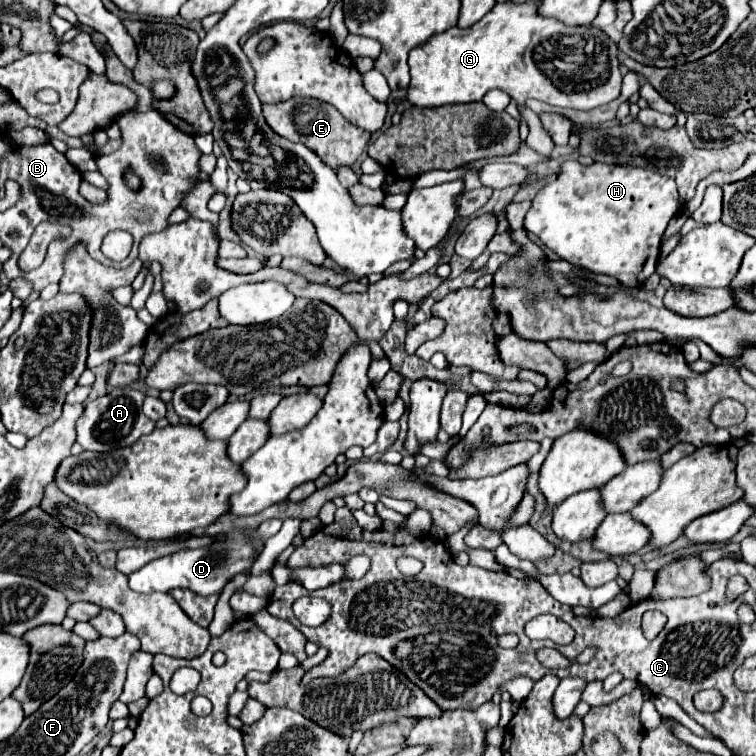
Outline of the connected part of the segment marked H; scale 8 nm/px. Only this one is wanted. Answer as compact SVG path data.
M568 161L561 166L556 179L546 183L536 193L526 215L524 229L534 233L544 243L544 247L552 249L560 259L578 267L578 279L586 279L584 273L590 271L594 275L610 275L624 287L640 287L654 273L662 235L670 219L681 207L676 183L668 175L628 165L606 165L600 162L583 165L578 161Z

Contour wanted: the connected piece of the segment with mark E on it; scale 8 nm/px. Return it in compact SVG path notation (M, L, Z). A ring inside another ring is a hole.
M292 97L282 103L272 103L272 105L262 105L262 113L266 123L282 135L284 139L292 143L302 143L310 151L314 151L324 165L328 165L332 171L338 171L338 167L346 165L350 167L364 151L370 133L352 125L348 119L342 117L342 113L332 107L330 103L318 101L318 99L306 99L306 97Z

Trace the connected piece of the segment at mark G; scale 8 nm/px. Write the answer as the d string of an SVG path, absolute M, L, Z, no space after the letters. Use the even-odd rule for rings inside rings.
M538 1L496 3L496 7L488 15L484 15L484 19L480 19L480 23L474 23L468 29L452 27L444 33L430 37L426 43L410 51L408 65L410 65L412 81L408 87L408 101L416 107L474 103L474 101L480 101L486 91L500 89L508 93L512 99L516 99L516 103L524 103L526 99L538 99L554 107L590 111L594 107L614 101L620 95L620 85L622 85L620 67L594 67L592 65L592 61L596 59L594 59L592 47L588 45L590 33L594 33L594 29L590 31L588 25L568 27L566 23L558 19L542 17L538 13Z

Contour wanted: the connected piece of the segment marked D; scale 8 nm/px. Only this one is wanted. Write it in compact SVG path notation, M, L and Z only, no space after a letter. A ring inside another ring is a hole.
M244 531L236 535L230 535L230 541L214 543L210 547L202 549L190 549L190 551L178 551L168 557L154 559L146 563L144 567L132 571L128 575L128 585L136 593L154 593L154 591L170 591L174 587L184 587L190 591L196 591L198 595L212 595L220 593L228 579L242 573L244 569L252 567L254 563L254 549L250 543L244 541Z

